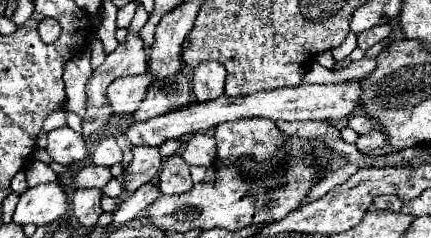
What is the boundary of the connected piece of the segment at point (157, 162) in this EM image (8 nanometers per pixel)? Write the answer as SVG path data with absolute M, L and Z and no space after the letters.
M135 147L133 149L133 161L129 165L125 183L127 191L135 193L141 185L151 181L161 169L161 153L159 149L149 149L149 147Z

